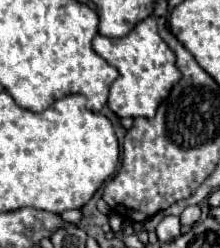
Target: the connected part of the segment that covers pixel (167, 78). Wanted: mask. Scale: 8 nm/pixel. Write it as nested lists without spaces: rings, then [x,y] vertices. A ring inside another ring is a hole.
[[[149,16],[143,22],[139,22],[125,38],[107,38],[97,34],[93,38],[93,50],[119,70],[117,80],[111,84],[107,104],[121,118],[123,116],[153,118],[159,104],[169,96],[171,88],[181,80],[181,72],[175,64],[177,60],[175,52],[159,36],[155,16]]]

